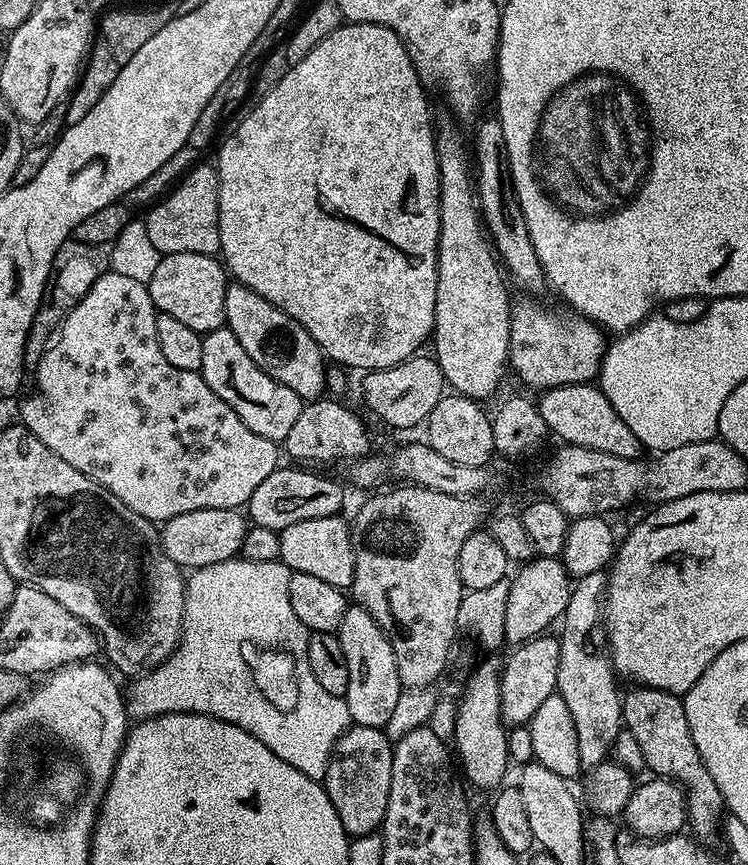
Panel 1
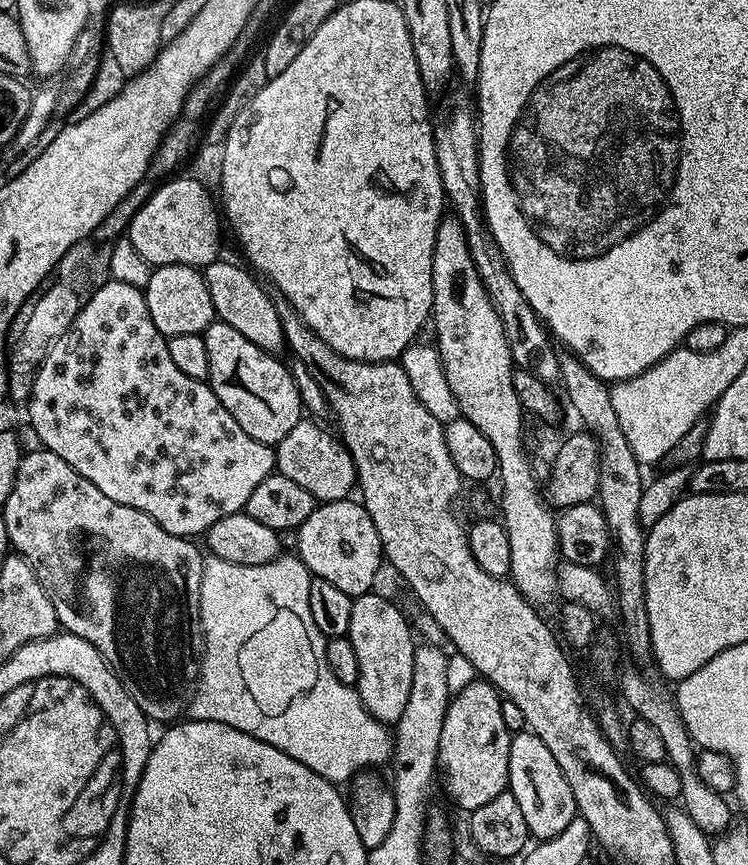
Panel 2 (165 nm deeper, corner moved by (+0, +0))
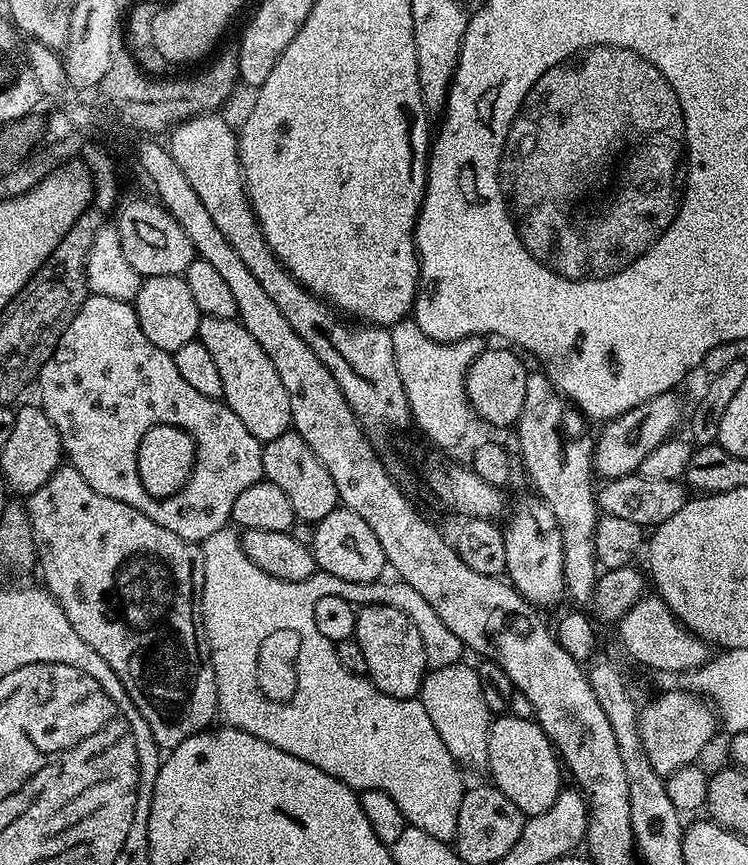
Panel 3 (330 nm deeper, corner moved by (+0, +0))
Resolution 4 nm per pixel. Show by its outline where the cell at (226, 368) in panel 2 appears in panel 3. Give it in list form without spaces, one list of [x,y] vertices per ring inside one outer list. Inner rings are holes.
[[[201,315],[199,340],[218,366],[218,374],[222,374],[222,390],[224,403],[242,418],[242,426],[254,434],[261,442],[276,440],[284,432],[292,428],[290,414],[290,398],[286,394],[286,386],[282,386],[282,378],[278,378],[278,370],[274,370],[274,362],[266,358],[262,346],[250,338],[250,330],[240,325],[239,319],[218,318]]]

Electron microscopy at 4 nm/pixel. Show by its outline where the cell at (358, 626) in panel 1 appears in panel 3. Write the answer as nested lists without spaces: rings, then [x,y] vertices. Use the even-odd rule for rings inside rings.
[[[368,604],[356,613],[354,639],[362,646],[366,658],[367,677],[382,694],[396,700],[410,700],[421,695],[426,673],[426,646],[422,646],[421,625],[392,604]]]

